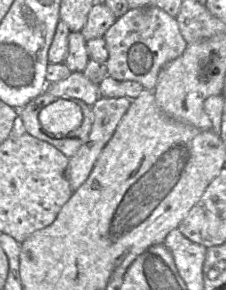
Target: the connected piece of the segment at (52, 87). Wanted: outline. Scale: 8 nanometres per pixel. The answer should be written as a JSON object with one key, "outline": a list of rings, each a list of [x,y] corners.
{"outline":[[[71,72],[66,79],[47,83],[44,92],[57,98],[79,99],[90,107],[101,97],[99,86],[85,77],[83,72]]]}

